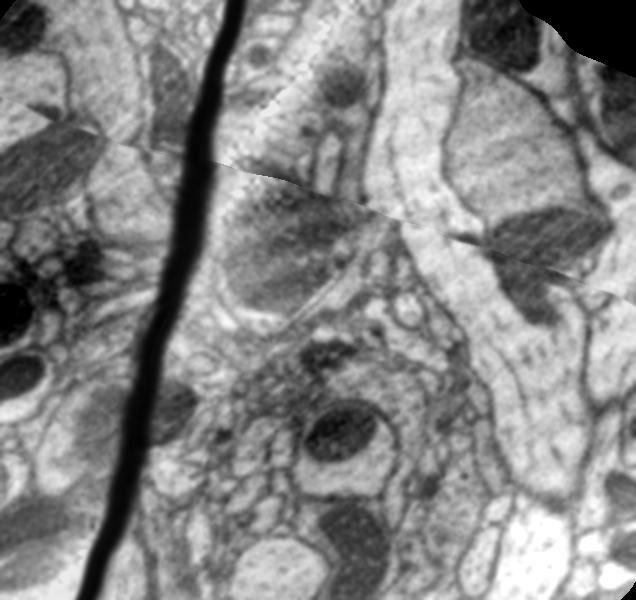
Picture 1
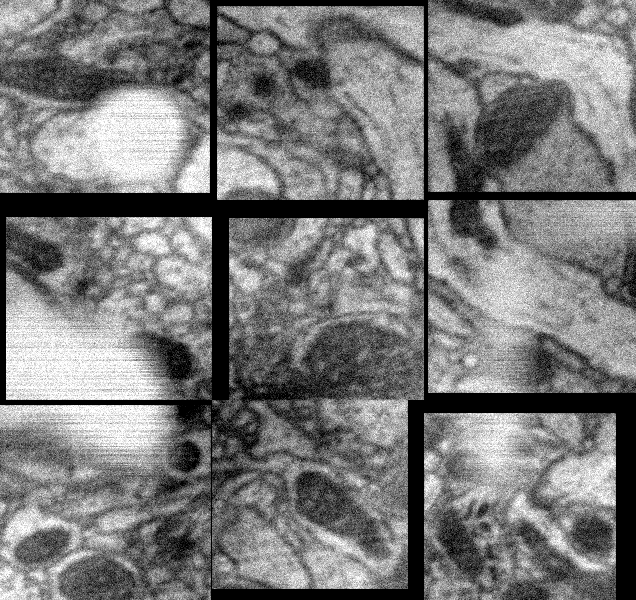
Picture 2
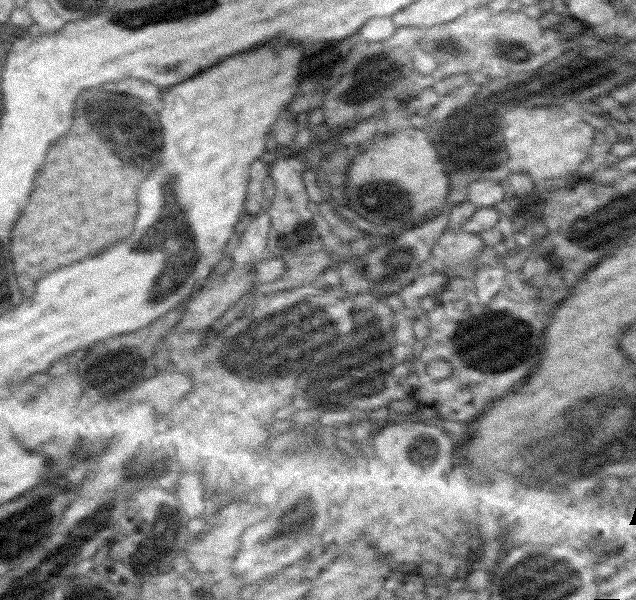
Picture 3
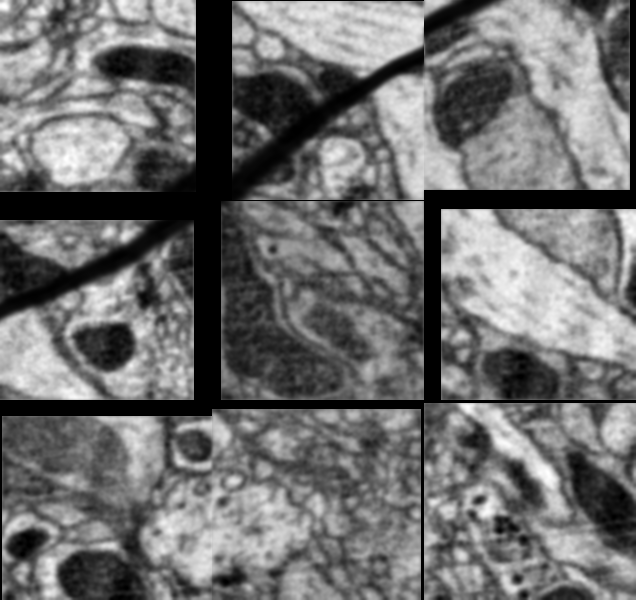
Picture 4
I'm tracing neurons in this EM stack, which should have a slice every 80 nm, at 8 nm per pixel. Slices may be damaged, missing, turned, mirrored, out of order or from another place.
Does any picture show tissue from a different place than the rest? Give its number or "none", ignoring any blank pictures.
none

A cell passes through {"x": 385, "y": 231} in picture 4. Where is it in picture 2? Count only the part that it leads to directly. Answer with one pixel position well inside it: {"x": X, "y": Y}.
{"x": 393, "y": 256}

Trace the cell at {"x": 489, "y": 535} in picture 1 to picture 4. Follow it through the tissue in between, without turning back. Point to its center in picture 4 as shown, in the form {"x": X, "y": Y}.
{"x": 174, "y": 8}

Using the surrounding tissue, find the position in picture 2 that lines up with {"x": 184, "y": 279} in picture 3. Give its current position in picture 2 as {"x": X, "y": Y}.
{"x": 456, "y": 276}

